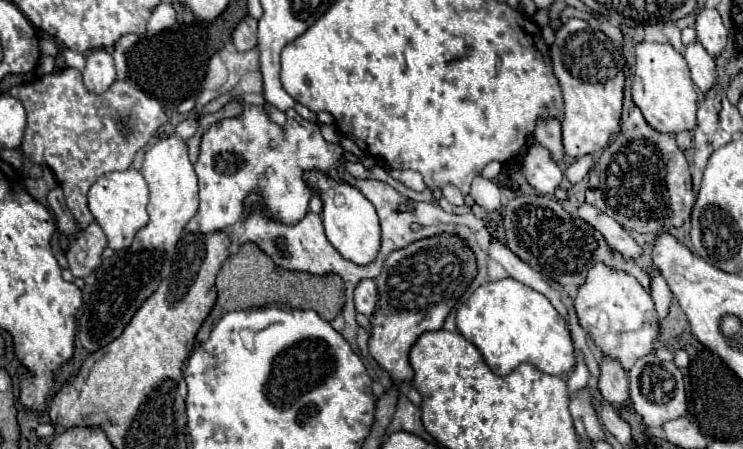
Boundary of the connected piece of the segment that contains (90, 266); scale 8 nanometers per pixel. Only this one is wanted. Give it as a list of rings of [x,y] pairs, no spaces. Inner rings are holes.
[[[57,186],[47,194],[47,202],[57,218],[57,228],[67,236],[67,262],[75,278],[85,278],[101,264],[101,252],[107,246],[107,238],[97,222],[91,222],[87,228],[79,230],[77,220],[67,210],[63,190]]]

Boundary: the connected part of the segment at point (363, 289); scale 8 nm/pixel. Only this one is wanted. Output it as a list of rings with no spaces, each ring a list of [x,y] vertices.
[[[361,280],[355,288],[355,308],[357,308],[357,312],[371,316],[373,310],[375,310],[375,302],[377,302],[375,280]]]

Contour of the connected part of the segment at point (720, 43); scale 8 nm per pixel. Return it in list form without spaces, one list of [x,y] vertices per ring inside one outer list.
[[[703,8],[695,20],[697,40],[705,46],[711,56],[721,54],[727,42],[727,32],[721,20],[721,14],[715,8]]]

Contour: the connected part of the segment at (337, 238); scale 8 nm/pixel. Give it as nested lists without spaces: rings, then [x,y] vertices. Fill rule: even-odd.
[[[305,170],[303,180],[319,194],[323,200],[323,226],[329,242],[339,250],[339,254],[355,264],[369,264],[379,250],[379,218],[375,206],[365,198],[365,194],[345,180],[335,180],[319,170]]]

